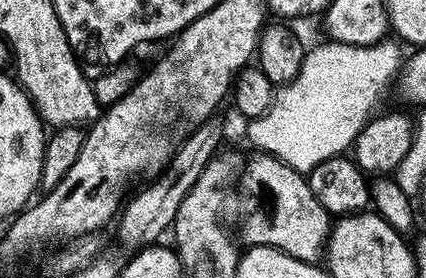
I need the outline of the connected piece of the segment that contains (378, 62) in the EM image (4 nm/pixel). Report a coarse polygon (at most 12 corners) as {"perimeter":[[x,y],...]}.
{"perimeter":[[387,42],[310,48],[248,122],[304,173],[348,150],[401,66]]}

